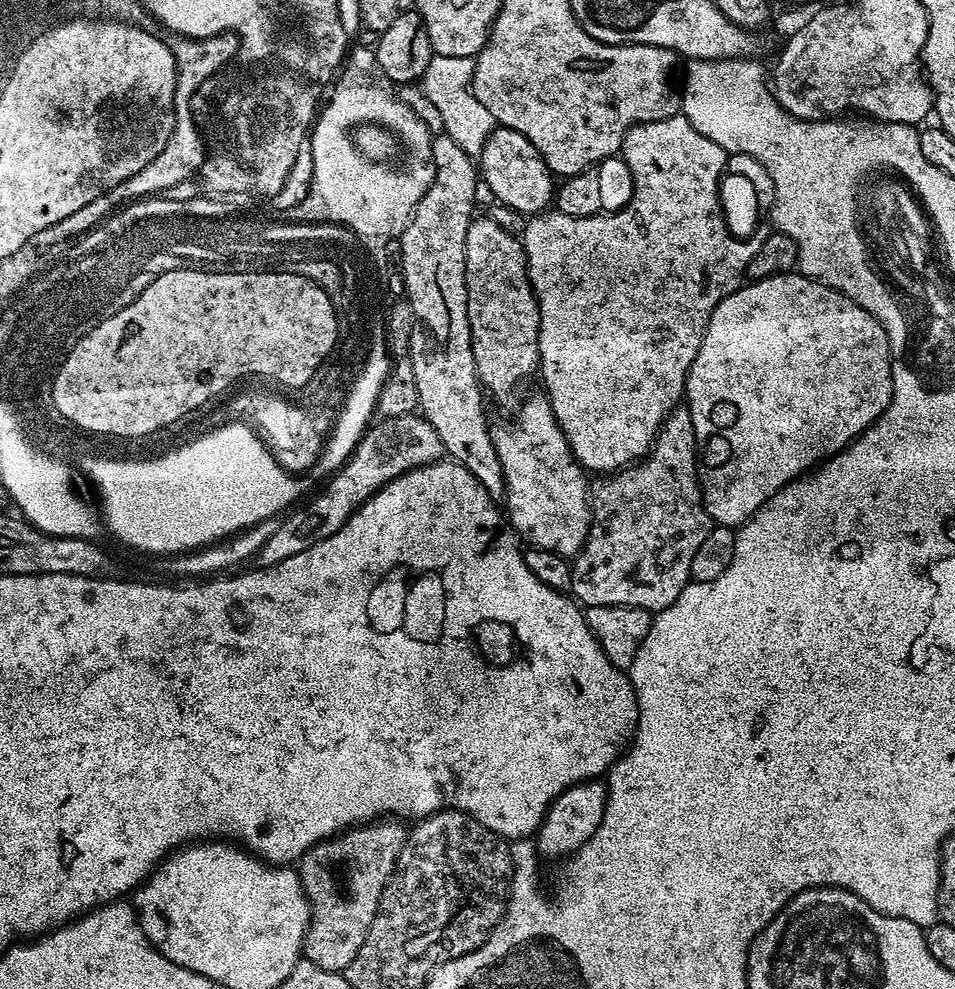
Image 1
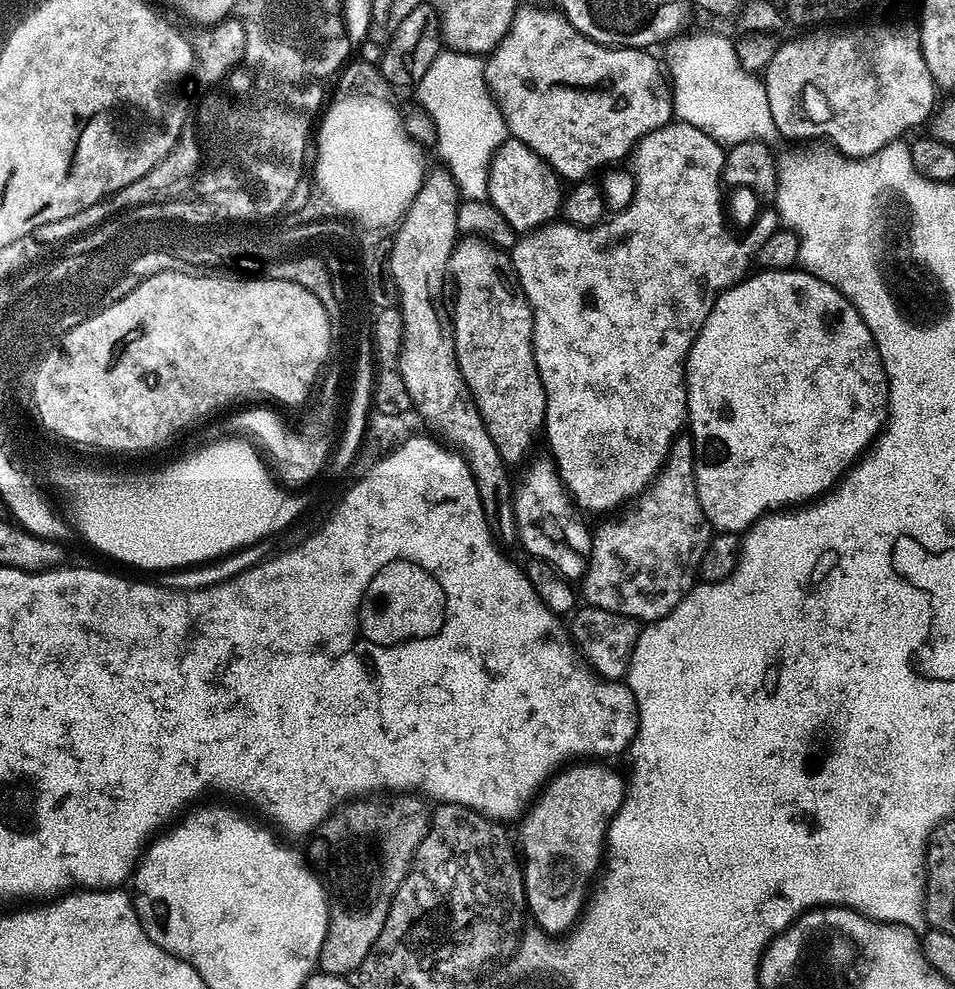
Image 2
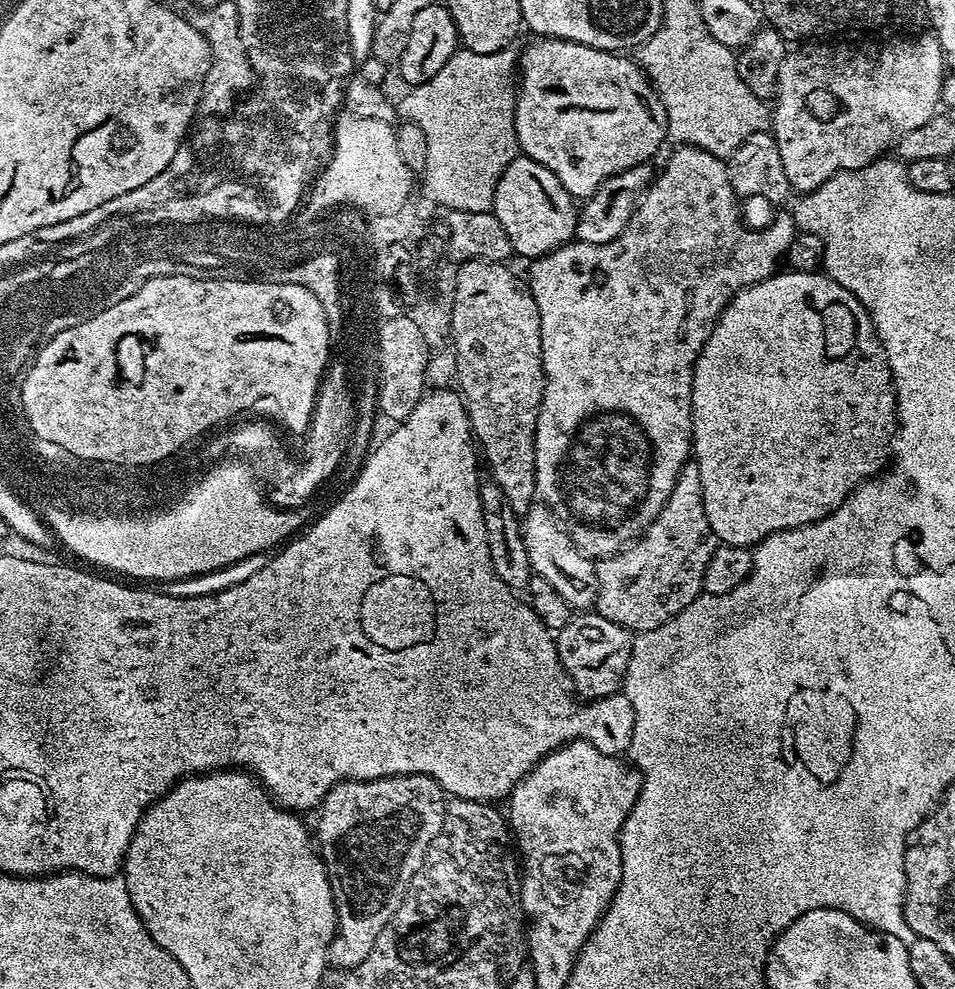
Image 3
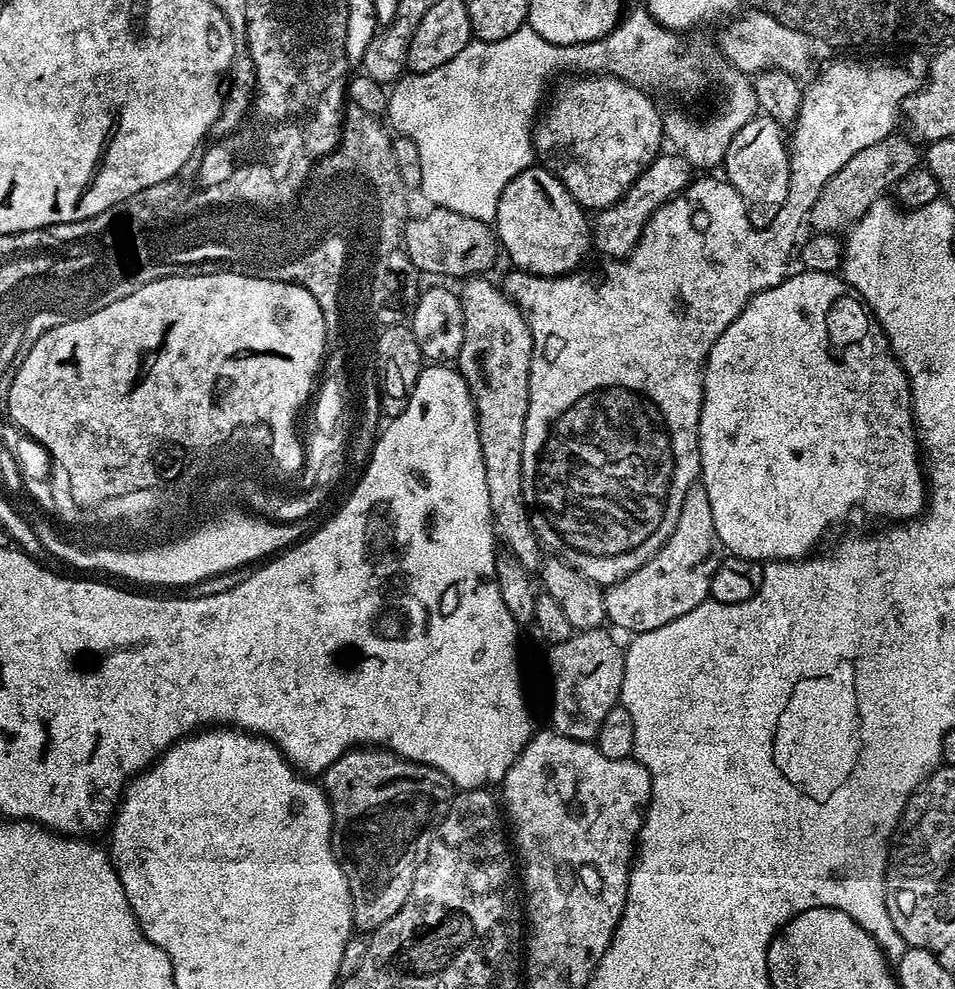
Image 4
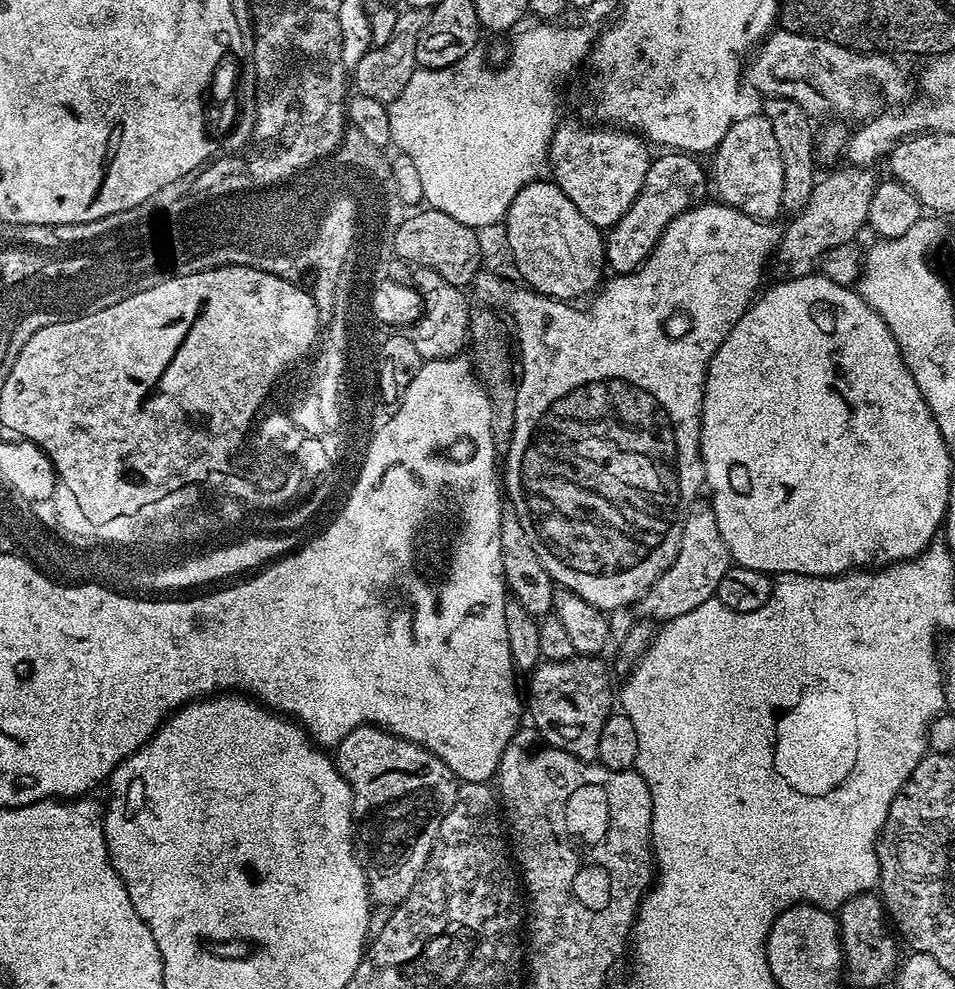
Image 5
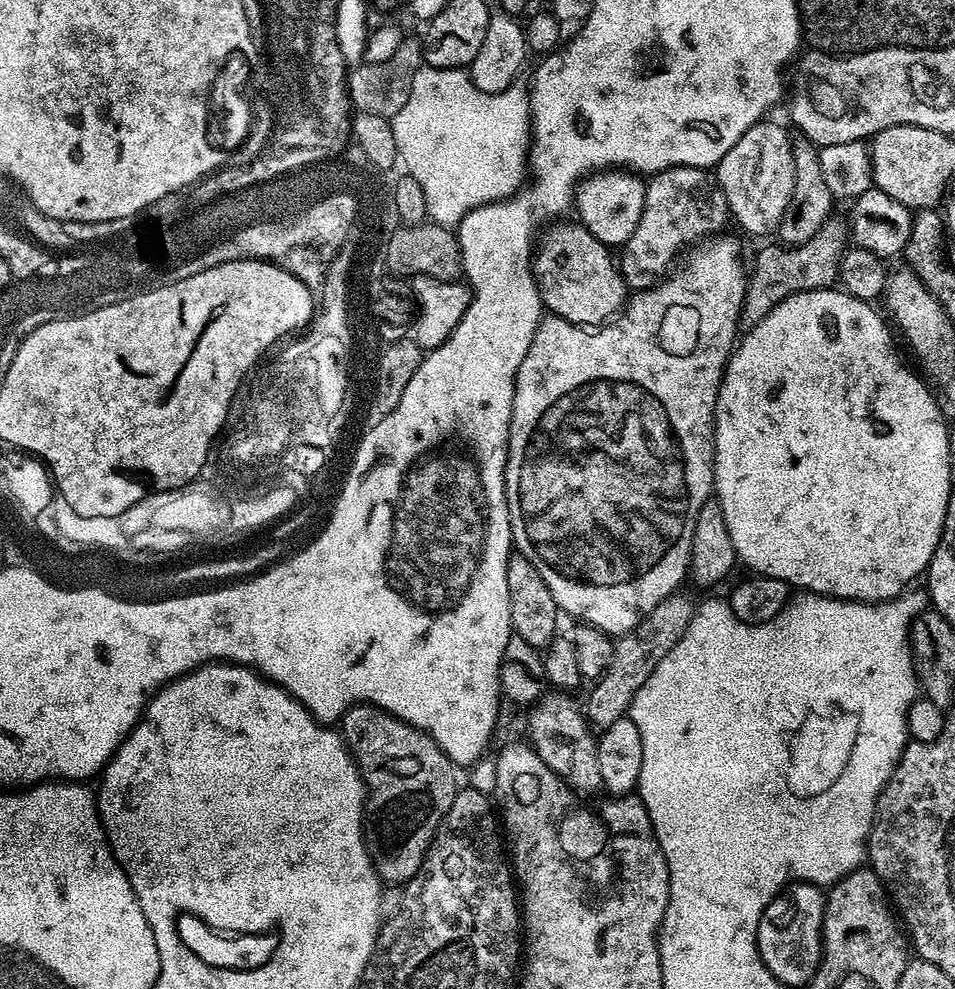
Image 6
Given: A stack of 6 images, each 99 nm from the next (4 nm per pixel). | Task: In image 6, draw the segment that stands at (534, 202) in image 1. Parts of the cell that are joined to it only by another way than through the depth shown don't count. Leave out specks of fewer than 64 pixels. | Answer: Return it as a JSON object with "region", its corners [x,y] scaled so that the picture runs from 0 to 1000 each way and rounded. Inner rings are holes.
{"region":[[[606,224],[591,226],[566,247],[564,244],[559,255],[559,274],[571,312],[608,330],[628,330],[640,325],[652,312],[660,292],[649,276],[648,266],[637,255],[640,255],[638,248],[626,245]]]}

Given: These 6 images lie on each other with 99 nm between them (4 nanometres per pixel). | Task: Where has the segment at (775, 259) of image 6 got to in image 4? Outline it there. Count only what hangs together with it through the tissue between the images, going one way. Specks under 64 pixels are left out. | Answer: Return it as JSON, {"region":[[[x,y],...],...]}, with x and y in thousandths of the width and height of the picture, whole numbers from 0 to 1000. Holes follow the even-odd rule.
{"region":[[[942,137],[929,138],[924,140],[924,144],[915,144],[915,148],[907,148],[907,152],[898,152],[898,156],[894,156],[894,160],[890,160],[890,164],[886,164],[886,168],[882,168],[882,172],[877,172],[877,176],[873,176],[869,184],[865,184],[861,196],[857,196],[857,204],[852,204],[852,208],[846,214],[845,225],[850,226],[851,236],[880,237],[891,231],[896,223],[903,220],[903,216],[907,216],[907,212],[917,202],[923,201],[929,195],[926,194],[929,190],[931,193],[932,188],[937,188],[946,178],[953,176],[953,172],[960,170],[965,162],[964,151],[963,154],[959,151],[960,143],[950,137],[949,139]]]}

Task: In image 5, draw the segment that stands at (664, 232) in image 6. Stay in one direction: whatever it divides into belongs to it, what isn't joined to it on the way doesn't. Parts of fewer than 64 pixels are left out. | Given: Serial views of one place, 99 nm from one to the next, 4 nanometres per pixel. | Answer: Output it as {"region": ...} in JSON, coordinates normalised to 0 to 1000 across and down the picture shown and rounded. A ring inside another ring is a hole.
{"region":[[[707,152],[696,153],[695,158],[688,157],[684,161],[681,172],[676,176],[676,184],[666,203],[662,206],[660,212],[655,214],[642,231],[636,232],[632,245],[632,262],[636,270],[642,276],[652,277],[654,275],[664,275],[675,263],[682,259],[683,254],[687,252],[687,247],[693,241],[697,232],[706,225],[716,215],[724,213],[725,210],[732,209],[738,205],[737,198],[743,194],[743,178],[737,175],[737,170],[732,166],[728,157],[719,154],[709,154]]]}

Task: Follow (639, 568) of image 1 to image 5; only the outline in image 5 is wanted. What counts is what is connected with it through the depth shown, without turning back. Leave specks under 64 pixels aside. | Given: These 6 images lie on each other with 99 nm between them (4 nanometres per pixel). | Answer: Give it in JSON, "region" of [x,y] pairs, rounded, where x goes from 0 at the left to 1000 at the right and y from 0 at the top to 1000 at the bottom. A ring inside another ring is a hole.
{"region":[[[730,505],[724,516],[714,536],[714,548],[710,552],[710,560],[706,568],[691,581],[679,595],[677,599],[666,608],[664,618],[667,624],[679,629],[698,629],[710,625],[714,621],[723,621],[731,613],[742,610],[749,604],[752,597],[752,588],[756,588],[756,580],[764,573],[764,563],[760,548],[756,548],[756,536],[752,536],[752,524],[748,524],[748,516],[740,505]]]}

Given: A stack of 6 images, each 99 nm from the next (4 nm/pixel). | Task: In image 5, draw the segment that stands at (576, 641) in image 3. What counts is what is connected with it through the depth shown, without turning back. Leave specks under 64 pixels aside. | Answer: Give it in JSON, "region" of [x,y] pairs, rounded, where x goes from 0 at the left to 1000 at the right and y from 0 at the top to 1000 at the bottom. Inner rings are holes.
{"region":[[[602,662],[597,667],[570,667],[557,676],[551,696],[551,724],[556,735],[565,742],[565,747],[578,756],[588,758],[606,768],[617,770],[626,765],[626,750],[630,746],[630,734],[639,723],[637,715],[643,712],[643,700],[640,700],[641,688],[637,685],[637,675],[631,666],[623,663]]]}

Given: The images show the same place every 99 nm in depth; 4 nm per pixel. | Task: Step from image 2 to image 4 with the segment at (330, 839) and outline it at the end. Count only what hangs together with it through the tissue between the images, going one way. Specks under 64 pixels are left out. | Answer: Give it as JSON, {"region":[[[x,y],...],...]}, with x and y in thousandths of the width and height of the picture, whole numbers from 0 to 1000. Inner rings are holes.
{"region":[[[378,754],[370,756],[368,760],[358,762],[358,766],[351,768],[337,782],[337,796],[339,804],[343,807],[343,812],[348,814],[348,827],[346,830],[348,835],[348,861],[352,865],[352,869],[355,870],[356,879],[364,893],[366,912],[369,913],[369,932],[378,943],[388,944],[393,942],[396,936],[400,936],[408,928],[413,928],[413,924],[417,924],[417,920],[421,920],[421,916],[431,899],[434,884],[440,878],[440,873],[448,866],[448,856],[455,846],[457,837],[465,829],[465,824],[469,821],[469,815],[473,812],[475,794],[472,789],[467,787],[467,783],[463,783],[457,777],[439,772],[432,768],[426,768],[415,763],[414,760],[407,760],[401,756]]]}

